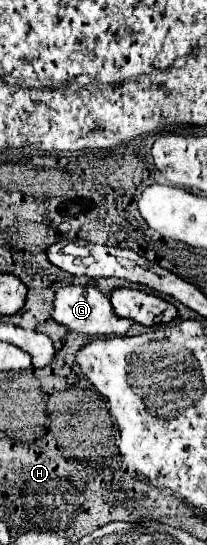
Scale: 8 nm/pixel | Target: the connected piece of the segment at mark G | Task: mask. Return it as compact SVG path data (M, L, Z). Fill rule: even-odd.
M65 286L55 294L51 316L57 324L65 326L71 332L83 334L83 336L111 336L111 334L127 334L127 330L133 326L133 320L115 316L111 302L105 294L101 294L95 286Z

